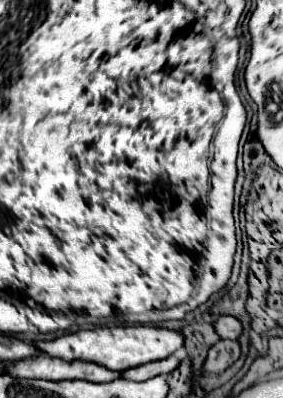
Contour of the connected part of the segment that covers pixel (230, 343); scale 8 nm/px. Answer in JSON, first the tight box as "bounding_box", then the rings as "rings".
{"bounding_box":[204,340,240,374],"rings":[[[218,340],[206,358],[204,372],[216,374],[226,370],[230,364],[234,364],[240,358],[240,342],[238,340]]]}

